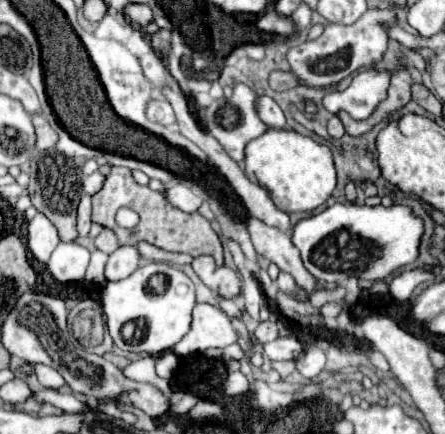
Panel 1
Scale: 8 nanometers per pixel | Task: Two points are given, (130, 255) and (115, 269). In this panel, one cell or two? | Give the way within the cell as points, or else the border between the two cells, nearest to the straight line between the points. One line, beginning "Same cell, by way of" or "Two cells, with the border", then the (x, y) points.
Same cell, by way of (122, 264)

